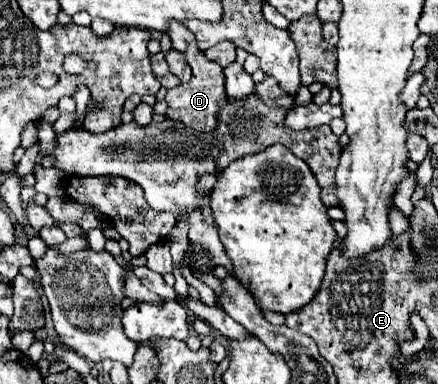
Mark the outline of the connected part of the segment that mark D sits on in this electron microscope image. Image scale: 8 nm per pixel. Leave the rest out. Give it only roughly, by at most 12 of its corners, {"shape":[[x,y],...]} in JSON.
{"shape":[[170,21],[172,47],[192,79],[166,93],[166,117],[196,131],[216,129],[224,71],[194,35]]}

